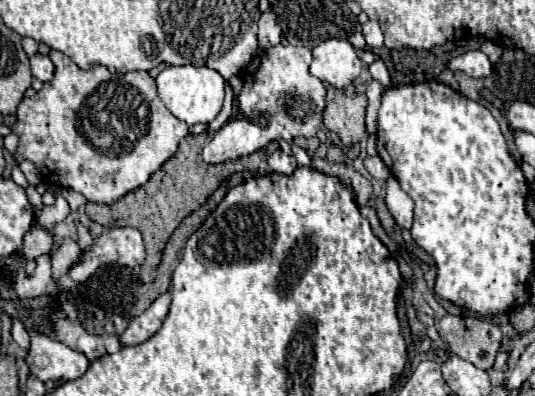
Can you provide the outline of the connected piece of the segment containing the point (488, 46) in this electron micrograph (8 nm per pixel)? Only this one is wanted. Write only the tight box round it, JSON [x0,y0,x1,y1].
[479,41,503,63]

